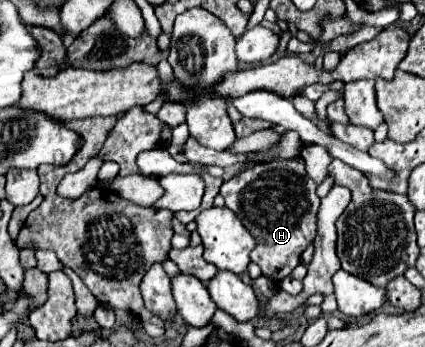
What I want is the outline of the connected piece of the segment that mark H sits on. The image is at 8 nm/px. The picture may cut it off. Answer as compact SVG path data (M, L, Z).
M286 159L260 163L240 175L228 179L220 187L220 195L226 207L232 209L244 227L254 235L256 247L250 259L260 265L262 273L268 275L276 285L280 279L292 273L300 263L302 251L314 241L316 235L316 213L320 197L316 195L316 181L308 177L304 159Z

